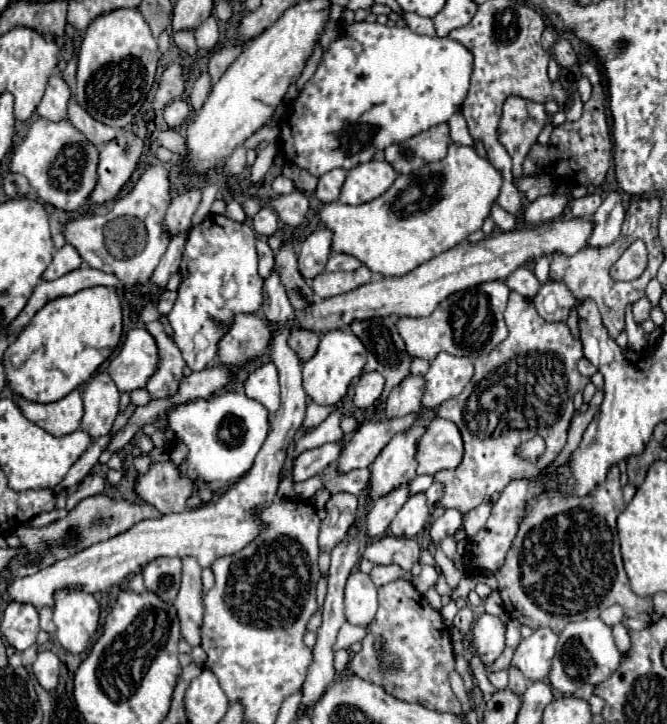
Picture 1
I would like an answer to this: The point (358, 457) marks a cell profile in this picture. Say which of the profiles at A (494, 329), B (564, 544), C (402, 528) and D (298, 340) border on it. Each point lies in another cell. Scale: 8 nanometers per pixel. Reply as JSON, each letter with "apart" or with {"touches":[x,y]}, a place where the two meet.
{"A":"apart","B":"apart","C":"apart","D":"apart"}

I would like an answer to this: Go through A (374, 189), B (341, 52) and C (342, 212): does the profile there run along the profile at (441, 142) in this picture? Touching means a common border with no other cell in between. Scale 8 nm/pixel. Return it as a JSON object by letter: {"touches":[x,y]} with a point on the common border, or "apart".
{"A":{"touches":[391,165]},"B":{"touches":[414,135]},"C":{"touches":[414,170]}}

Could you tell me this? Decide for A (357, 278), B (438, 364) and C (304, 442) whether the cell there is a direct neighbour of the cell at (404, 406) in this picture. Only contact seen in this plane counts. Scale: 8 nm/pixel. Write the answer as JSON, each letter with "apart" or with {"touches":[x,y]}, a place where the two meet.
{"A":"apart","B":{"touches":[423,393]},"C":"apart"}

